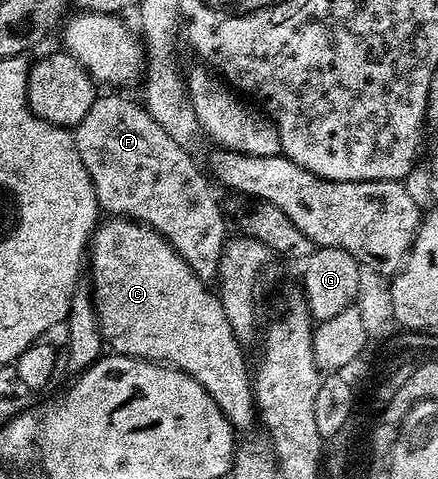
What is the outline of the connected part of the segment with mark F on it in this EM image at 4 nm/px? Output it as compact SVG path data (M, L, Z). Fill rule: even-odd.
M95 96L88 115L84 115L84 119L76 126L76 140L78 142L78 150L80 151L80 159L84 163L86 170L90 172L90 178L92 179L94 190L98 196L99 206L101 206L105 212L107 209L107 214L115 217L133 218L133 220L142 222L143 225L151 225L161 237L170 242L170 245L181 254L200 280L207 283L213 282L218 276L218 268L221 267L221 257L228 242L228 235L226 235L226 213L222 210L222 205L218 202L217 195L214 194L215 186L212 184L211 178L207 176L205 172L202 174L201 171L198 170L197 163L193 161L194 157L191 156L184 147L180 147L180 143L176 143L176 141L160 127L160 124L156 123L155 119L152 119L152 115L150 115L146 108L143 108L137 100L136 102L129 101L126 97Z

